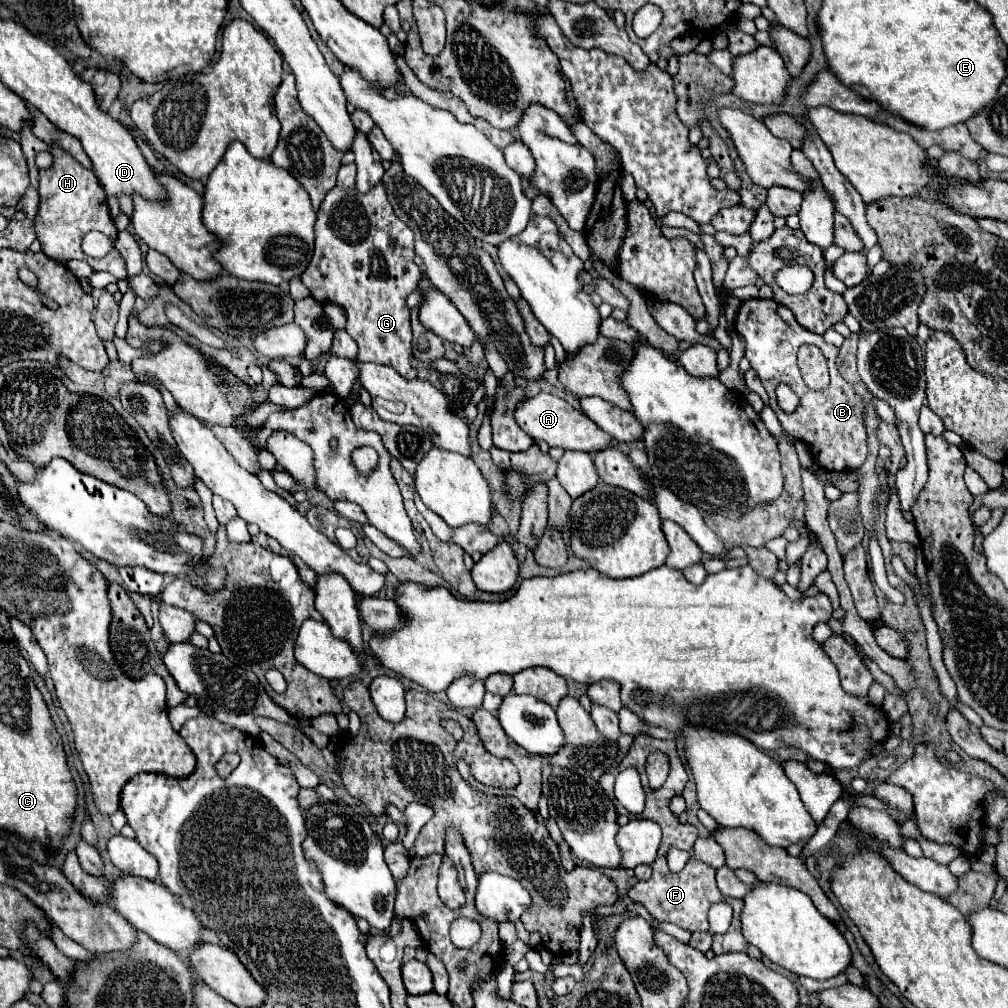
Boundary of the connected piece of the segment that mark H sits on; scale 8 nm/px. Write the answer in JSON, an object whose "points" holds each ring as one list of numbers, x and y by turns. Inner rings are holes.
{"points":[[52,148,52,156,54,156,54,166,48,170,40,170,40,210,36,216,36,234,44,252,50,258,84,260,92,266,94,272,104,270,120,280,126,278,126,264,118,250,110,250,106,258,96,260,88,258,80,248,84,234,96,230,98,206,108,206,106,194,98,184,96,176,92,174,92,170,84,168,78,160,74,160,68,152,62,152,60,148]]}

